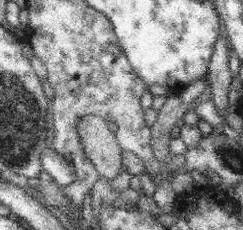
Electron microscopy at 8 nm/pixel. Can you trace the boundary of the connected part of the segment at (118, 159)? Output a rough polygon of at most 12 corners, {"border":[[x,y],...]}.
{"border":[[90,114],[78,134],[98,173],[125,168],[124,148],[108,120]]}

